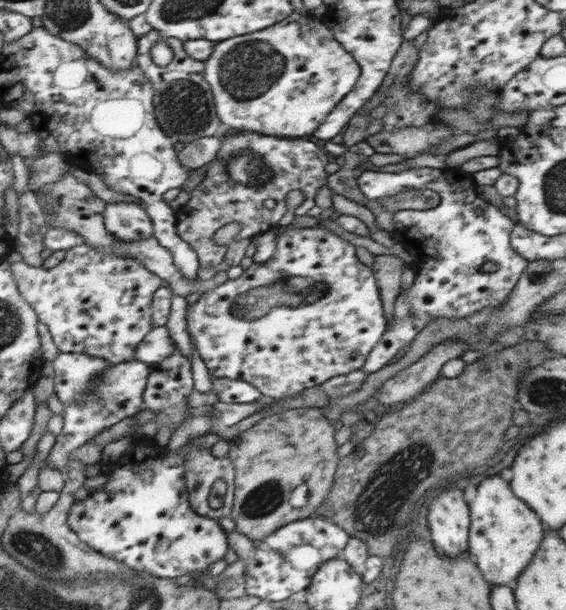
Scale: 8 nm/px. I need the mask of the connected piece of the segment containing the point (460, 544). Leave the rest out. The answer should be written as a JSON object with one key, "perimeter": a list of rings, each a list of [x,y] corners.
{"perimeter":[[[459,487],[443,488],[427,505],[429,537],[447,557],[457,557],[467,549],[469,510]]]}

